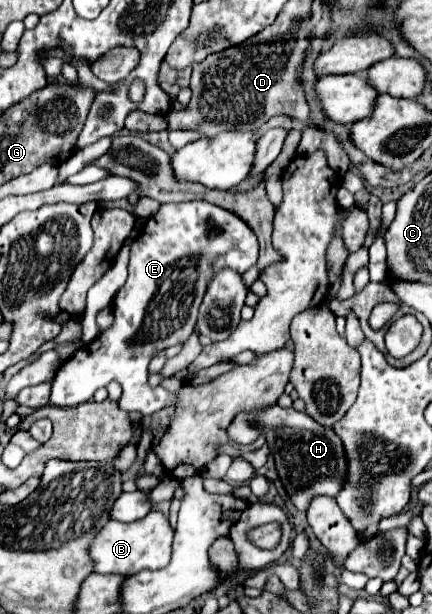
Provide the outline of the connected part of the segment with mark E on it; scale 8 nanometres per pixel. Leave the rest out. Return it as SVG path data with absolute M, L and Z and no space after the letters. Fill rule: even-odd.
M205 200L163 204L159 212L151 216L147 224L143 224L141 234L133 242L131 260L129 260L129 278L113 300L113 312L115 312L113 326L101 332L91 344L75 352L73 358L65 360L65 364L59 368L51 384L51 404L69 408L81 402L89 402L97 388L107 386L111 380L117 380L123 386L123 396L119 398L119 406L127 412L141 412L143 416L149 416L161 408L177 406L177 394L167 391L162 386L151 387L147 384L147 366L151 358L173 344L179 342L183 344L193 334L199 304L205 296L207 284L215 274L215 270L231 268L243 274L247 268L251 268L257 262L257 252L259 252L259 244L257 238L253 236L253 230L245 224L245 220L241 220L233 212L209 204Z

